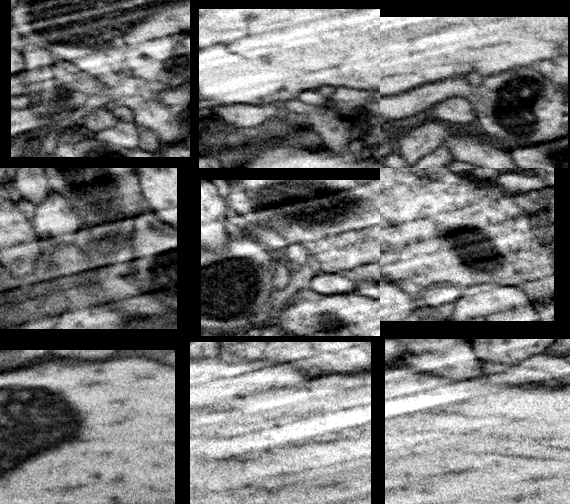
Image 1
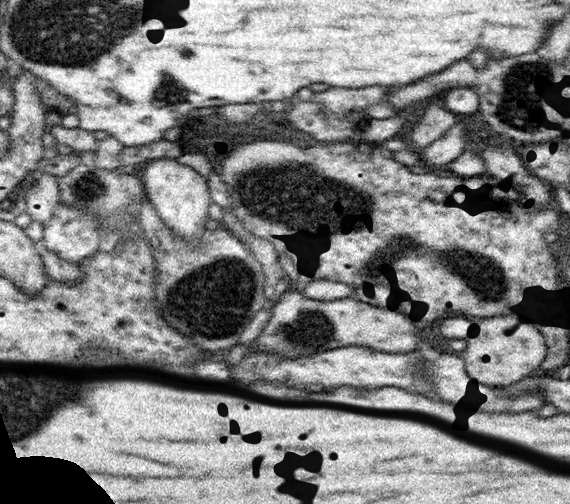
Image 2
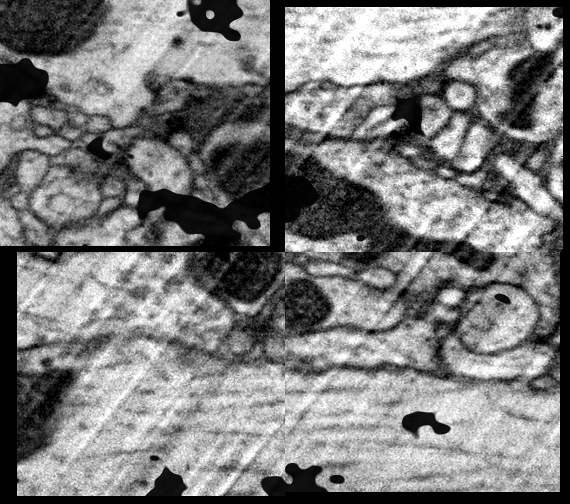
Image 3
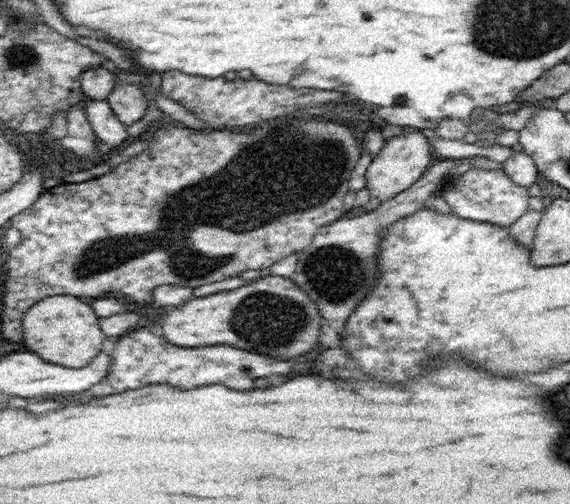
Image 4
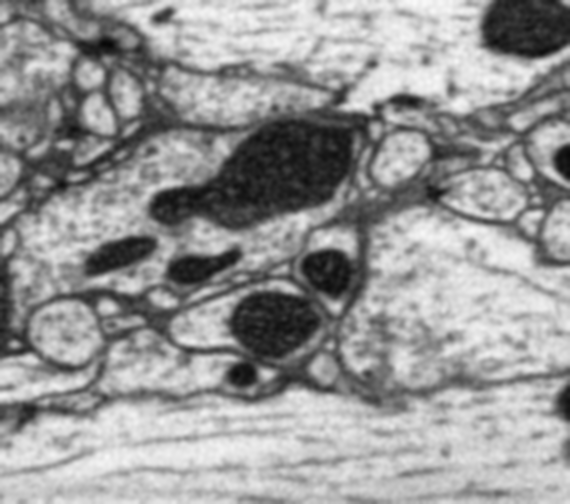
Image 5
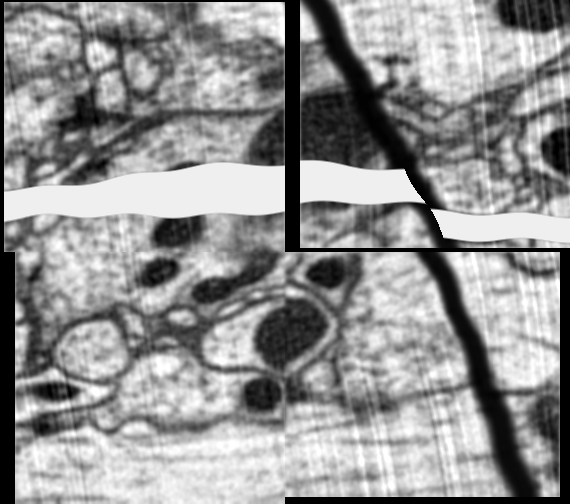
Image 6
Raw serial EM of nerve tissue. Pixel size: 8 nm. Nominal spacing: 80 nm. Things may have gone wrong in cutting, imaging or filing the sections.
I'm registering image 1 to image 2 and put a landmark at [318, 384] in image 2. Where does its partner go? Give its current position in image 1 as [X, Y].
[311, 375]

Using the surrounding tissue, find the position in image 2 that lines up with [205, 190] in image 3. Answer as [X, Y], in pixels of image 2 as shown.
[220, 204]

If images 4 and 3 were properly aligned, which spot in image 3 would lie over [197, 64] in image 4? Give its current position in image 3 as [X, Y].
[365, 71]

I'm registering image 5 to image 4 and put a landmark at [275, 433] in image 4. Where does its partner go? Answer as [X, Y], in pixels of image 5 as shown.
[275, 433]

